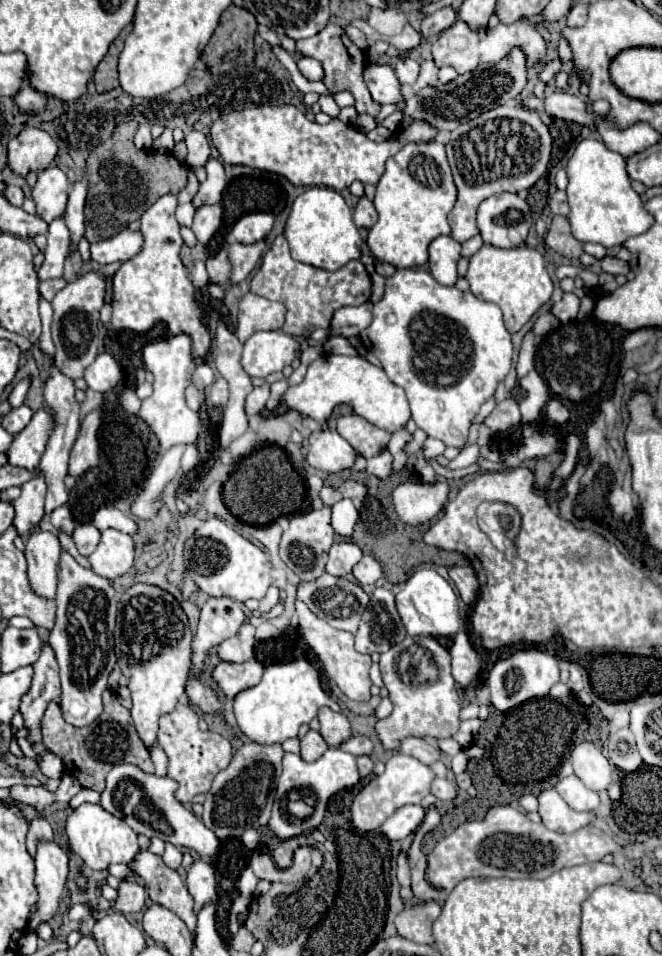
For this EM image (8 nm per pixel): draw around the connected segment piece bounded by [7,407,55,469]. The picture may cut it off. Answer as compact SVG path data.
M45 407L35 411L31 423L21 433L15 435L7 451L9 463L25 469L35 469L45 453L53 427L55 427L55 419L51 409Z

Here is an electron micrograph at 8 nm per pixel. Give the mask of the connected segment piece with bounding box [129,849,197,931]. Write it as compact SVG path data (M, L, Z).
M141 849L129 867L145 879L147 893L153 903L173 911L187 923L189 931L195 931L197 913L193 911L193 895L187 891L187 885L181 881L177 871L165 867L163 859L147 849Z

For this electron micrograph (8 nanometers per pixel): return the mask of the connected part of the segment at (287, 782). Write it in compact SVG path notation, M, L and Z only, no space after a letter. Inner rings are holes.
M331 747L331 749L325 751L323 757L319 757L319 759L313 761L313 763L303 761L303 759L301 759L299 755L295 755L295 753L285 753L285 757L283 757L283 773L281 773L281 779L279 779L279 785L277 785L277 797L275 797L273 815L271 815L271 819L269 819L269 829L271 829L279 839L283 839L283 841L285 841L285 839L291 839L291 837L297 837L297 835L301 835L301 833L305 833L305 831L313 831L313 829L321 823L329 799L331 799L335 793L343 791L343 789L355 787L357 783L359 783L359 771L357 771L357 765L355 765L355 757L353 757L351 753L347 753L347 751L343 751L343 749ZM299 787L309 787L309 789L315 791L315 795L317 795L317 807L315 807L313 815L311 815L307 821L301 821L299 825L289 825L289 823L281 817L281 813L279 813L279 801L285 799L287 791L299 789Z

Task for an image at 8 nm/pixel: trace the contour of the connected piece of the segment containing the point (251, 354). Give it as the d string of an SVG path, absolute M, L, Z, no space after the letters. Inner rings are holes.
M257 331L245 345L241 355L241 365L251 377L267 377L269 373L281 371L285 365L291 365L299 343L279 331Z

